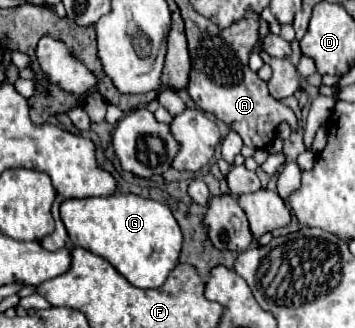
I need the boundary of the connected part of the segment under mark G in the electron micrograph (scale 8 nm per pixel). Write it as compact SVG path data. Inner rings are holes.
M132 193L66 199L60 205L60 219L76 247L84 247L90 253L106 259L134 287L162 287L178 263L182 233L172 211L164 203Z

